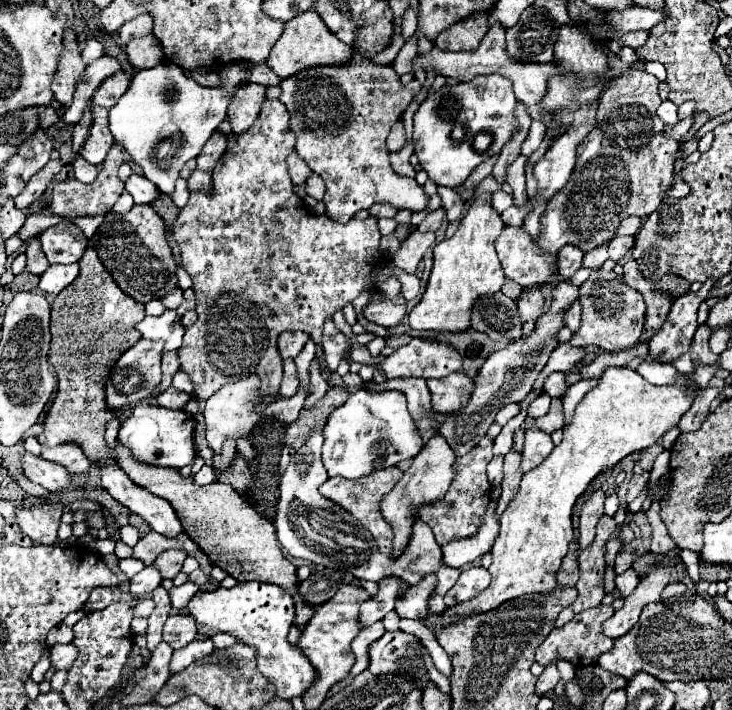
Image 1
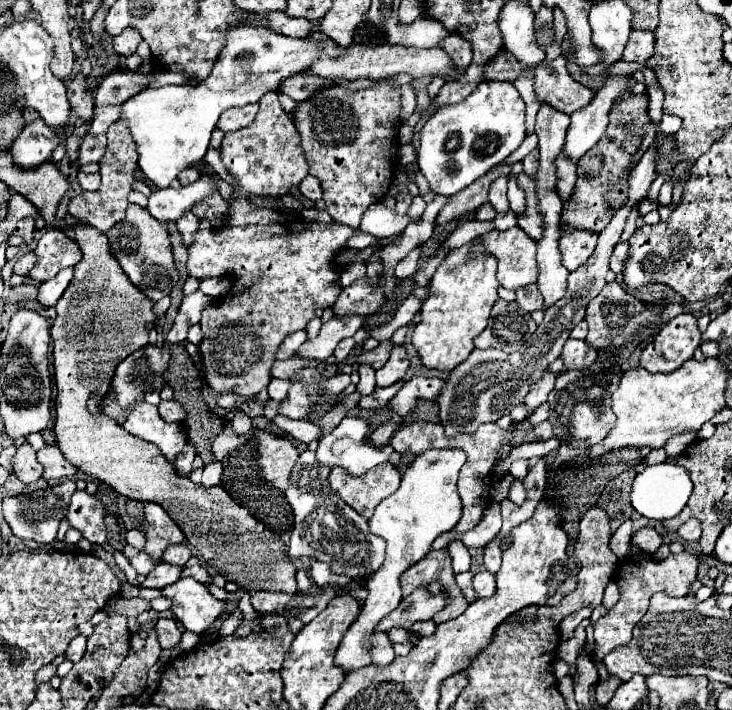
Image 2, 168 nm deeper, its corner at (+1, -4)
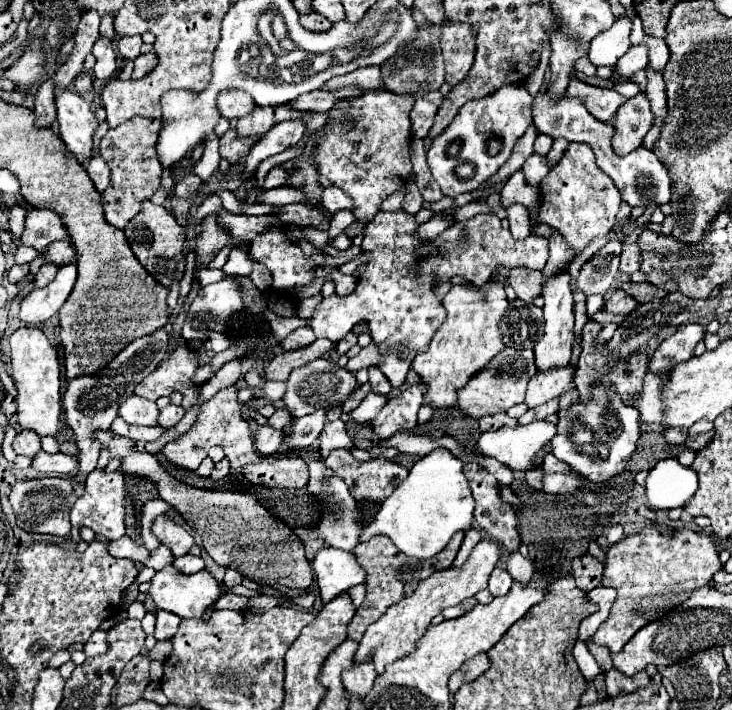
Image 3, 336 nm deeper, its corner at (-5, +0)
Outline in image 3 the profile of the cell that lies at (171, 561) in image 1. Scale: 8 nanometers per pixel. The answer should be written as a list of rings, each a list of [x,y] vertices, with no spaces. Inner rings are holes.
[[[158,515],[154,519],[152,531],[174,553],[174,557],[186,555],[190,551],[190,547],[194,545],[192,535],[186,529],[182,529],[180,525],[176,525],[172,519],[168,519],[166,515]]]

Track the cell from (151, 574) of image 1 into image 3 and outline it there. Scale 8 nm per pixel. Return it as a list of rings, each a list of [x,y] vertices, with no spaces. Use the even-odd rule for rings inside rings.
[[[188,553],[188,555],[176,557],[176,559],[174,559],[174,567],[176,567],[178,571],[190,575],[190,573],[198,573],[198,571],[202,571],[206,565],[204,565],[202,557],[196,557],[196,555],[190,555],[190,553]]]

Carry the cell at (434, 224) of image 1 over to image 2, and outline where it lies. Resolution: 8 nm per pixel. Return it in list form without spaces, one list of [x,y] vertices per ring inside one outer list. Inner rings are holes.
[[[502,165],[502,167],[486,173],[478,181],[474,181],[474,185],[468,185],[466,189],[462,189],[454,197],[450,197],[450,203],[442,207],[442,211],[438,213],[434,225],[444,225],[448,221],[460,219],[462,215],[468,215],[470,211],[476,211],[482,203],[488,201],[488,187],[490,187],[490,183],[496,177],[508,175],[508,173],[510,173],[510,165]]]

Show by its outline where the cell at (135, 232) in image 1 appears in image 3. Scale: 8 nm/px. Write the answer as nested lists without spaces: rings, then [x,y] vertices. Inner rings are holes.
[[[144,201],[142,211],[124,227],[124,233],[136,259],[146,267],[148,273],[154,275],[154,279],[160,285],[170,287],[172,281],[184,275],[186,269],[186,259],[182,253],[184,227],[176,221],[176,217],[172,217],[172,213],[168,213],[168,209],[164,209],[162,205],[154,205],[152,201]]]

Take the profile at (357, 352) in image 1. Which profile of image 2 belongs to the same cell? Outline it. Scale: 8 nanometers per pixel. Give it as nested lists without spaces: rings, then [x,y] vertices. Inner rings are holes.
[[[360,365],[358,367],[360,373],[360,383],[356,385],[360,395],[370,395],[376,389],[376,381],[374,381],[374,367],[372,365]]]

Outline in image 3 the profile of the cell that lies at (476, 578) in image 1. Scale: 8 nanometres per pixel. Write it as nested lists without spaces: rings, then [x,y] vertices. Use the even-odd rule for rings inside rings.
[[[494,569],[490,573],[490,583],[488,583],[488,589],[492,595],[506,595],[512,587],[512,577],[506,569]]]

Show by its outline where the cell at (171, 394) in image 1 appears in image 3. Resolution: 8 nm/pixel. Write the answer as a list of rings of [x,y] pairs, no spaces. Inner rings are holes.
[[[168,405],[168,407],[164,407],[164,409],[160,411],[156,425],[158,425],[158,427],[164,427],[164,429],[170,429],[170,427],[174,427],[182,417],[184,417],[184,409],[182,409],[182,407],[178,407],[178,405]]]

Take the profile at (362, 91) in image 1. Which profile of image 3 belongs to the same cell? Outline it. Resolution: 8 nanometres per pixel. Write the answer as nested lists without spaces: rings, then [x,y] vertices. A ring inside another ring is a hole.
[[[384,89],[366,91],[362,97],[338,101],[330,111],[330,119],[320,135],[314,159],[320,175],[328,177],[354,201],[354,217],[368,223],[378,211],[382,201],[396,193],[412,175],[410,163],[410,111],[412,97],[394,95]]]

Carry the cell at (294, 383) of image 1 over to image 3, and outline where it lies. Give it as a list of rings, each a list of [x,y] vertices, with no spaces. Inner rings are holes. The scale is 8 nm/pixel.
[[[266,381],[266,383],[262,385],[262,397],[258,397],[258,399],[254,399],[254,401],[248,401],[246,405],[248,405],[250,409],[254,409],[254,407],[268,405],[268,403],[276,403],[276,401],[282,399],[284,391],[286,391],[286,383],[284,383],[284,381]]]

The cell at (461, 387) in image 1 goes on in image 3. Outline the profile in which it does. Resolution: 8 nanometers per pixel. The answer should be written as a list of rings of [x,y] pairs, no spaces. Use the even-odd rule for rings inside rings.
[[[416,383],[398,397],[390,399],[384,409],[370,421],[374,433],[380,439],[388,439],[400,431],[412,431],[418,425],[418,411],[424,399],[426,387]]]

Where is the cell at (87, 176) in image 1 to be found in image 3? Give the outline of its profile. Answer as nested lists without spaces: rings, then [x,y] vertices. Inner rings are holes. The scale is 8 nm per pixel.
[[[92,157],[92,161],[88,163],[86,171],[88,171],[94,187],[96,187],[100,193],[102,193],[104,189],[108,189],[108,185],[110,185],[110,167],[104,163],[102,157]]]

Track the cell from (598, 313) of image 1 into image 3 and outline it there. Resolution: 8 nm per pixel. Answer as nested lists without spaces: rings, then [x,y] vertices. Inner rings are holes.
[[[614,289],[612,295],[610,295],[610,299],[604,305],[604,311],[612,313],[612,315],[628,315],[636,307],[638,307],[638,303],[628,293],[624,293],[622,289]]]

